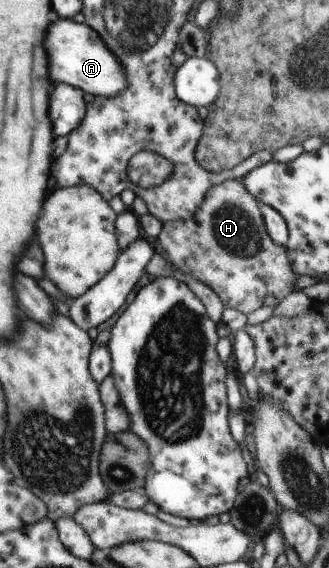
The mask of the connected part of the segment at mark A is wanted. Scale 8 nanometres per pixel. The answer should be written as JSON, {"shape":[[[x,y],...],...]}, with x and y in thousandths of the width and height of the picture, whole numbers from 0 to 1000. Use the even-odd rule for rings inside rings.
{"shape":[[[164,28],[158,58],[146,58],[146,93],[158,93],[158,150],[201,146],[240,155],[252,164],[298,171],[365,167],[389,143],[371,111],[328,86],[301,58],[267,42]]]}

